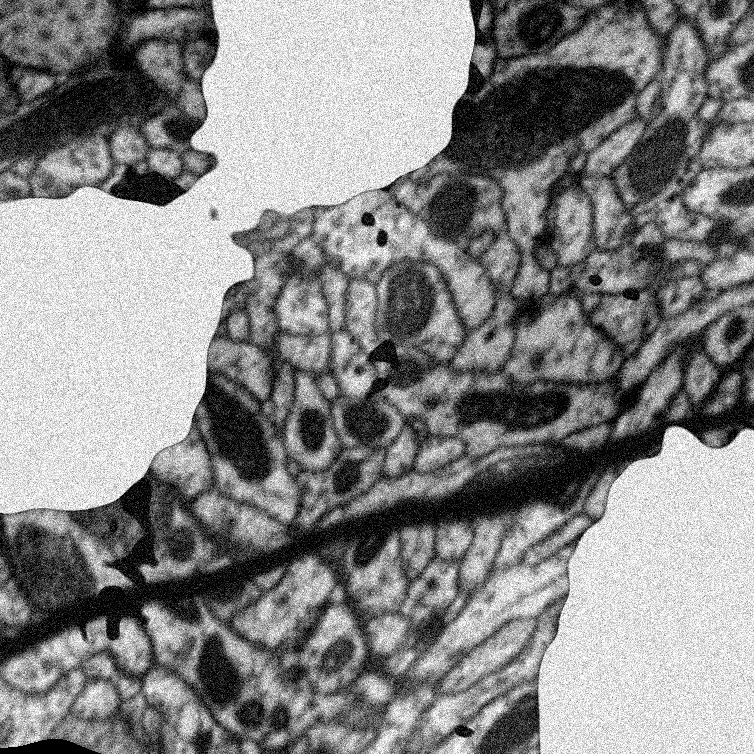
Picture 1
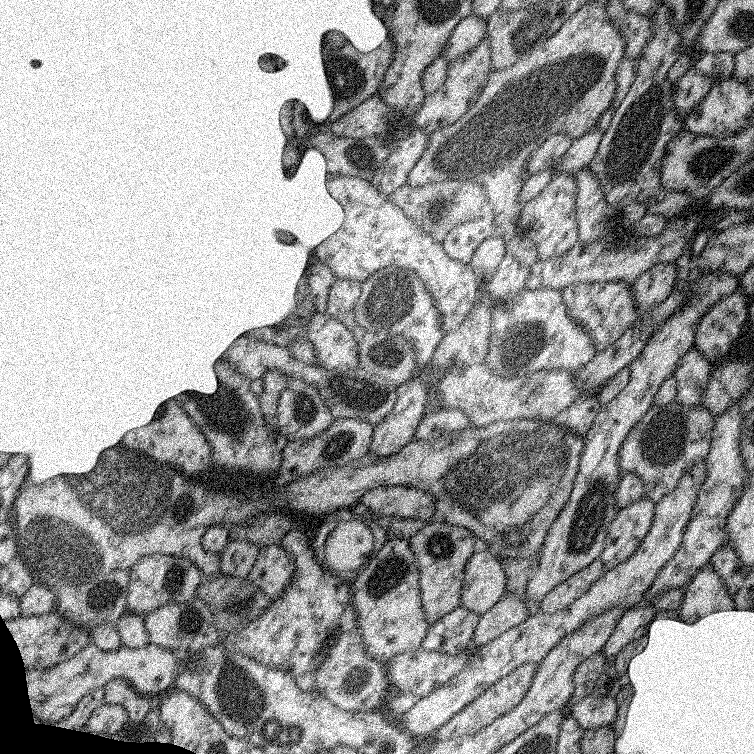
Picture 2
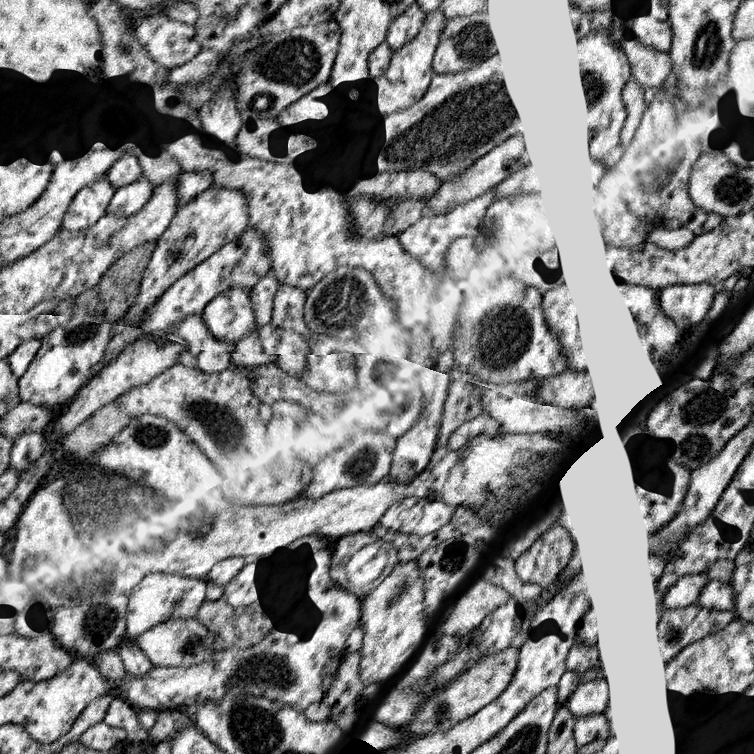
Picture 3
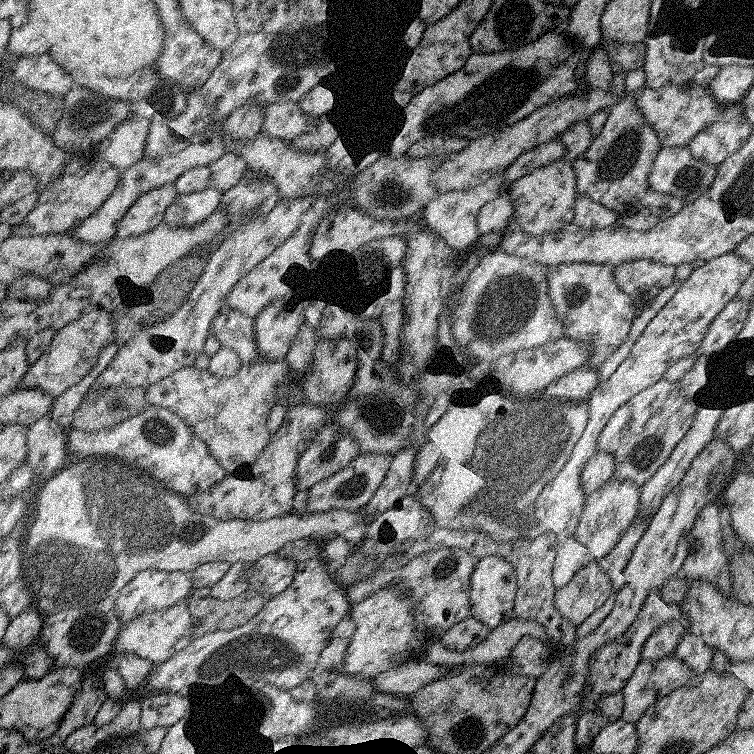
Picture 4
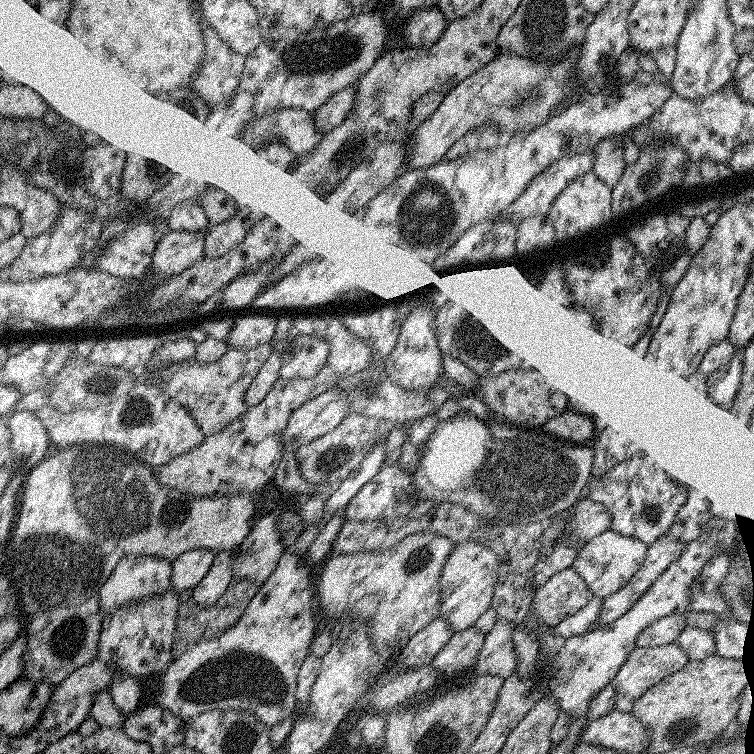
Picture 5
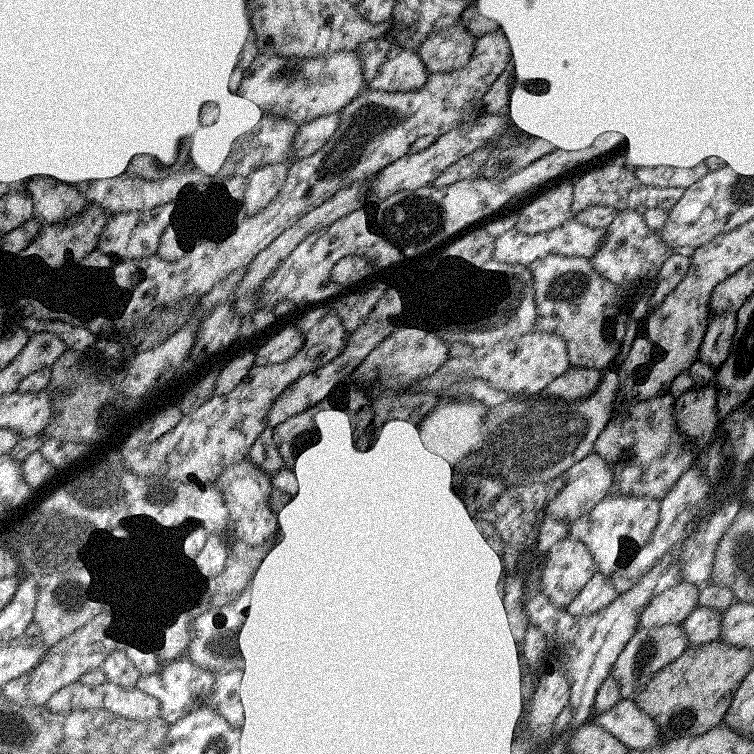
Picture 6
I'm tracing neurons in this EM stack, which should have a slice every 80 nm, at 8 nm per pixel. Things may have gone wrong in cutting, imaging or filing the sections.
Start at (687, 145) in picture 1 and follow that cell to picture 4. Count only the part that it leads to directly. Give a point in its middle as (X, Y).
(613, 176)

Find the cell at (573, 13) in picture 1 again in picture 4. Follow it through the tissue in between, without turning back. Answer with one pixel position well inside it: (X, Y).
(522, 17)

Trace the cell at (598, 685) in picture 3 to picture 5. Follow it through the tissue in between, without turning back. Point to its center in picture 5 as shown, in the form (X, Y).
(620, 731)

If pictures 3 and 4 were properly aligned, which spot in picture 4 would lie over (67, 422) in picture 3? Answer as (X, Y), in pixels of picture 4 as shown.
(80, 405)

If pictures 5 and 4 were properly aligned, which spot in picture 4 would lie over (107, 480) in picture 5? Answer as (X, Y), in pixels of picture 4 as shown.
(125, 500)

